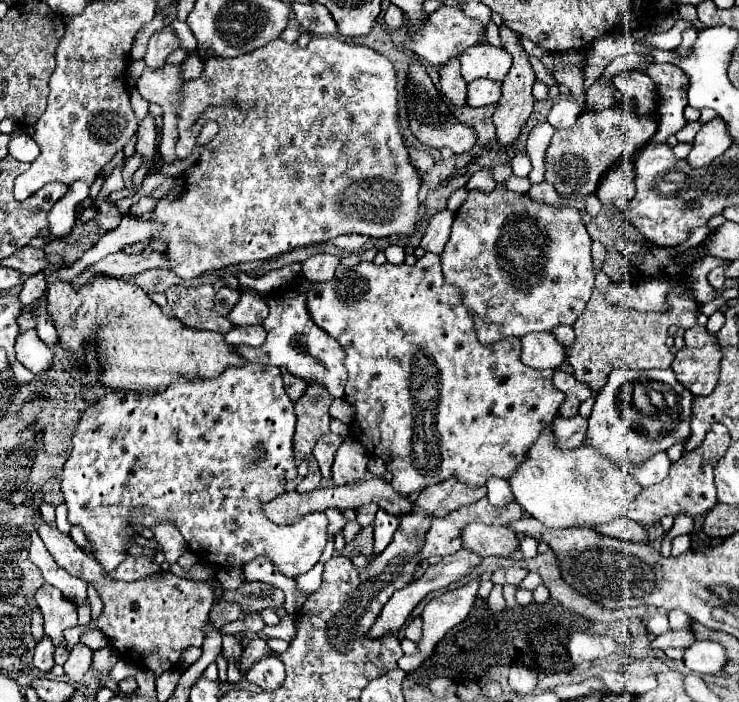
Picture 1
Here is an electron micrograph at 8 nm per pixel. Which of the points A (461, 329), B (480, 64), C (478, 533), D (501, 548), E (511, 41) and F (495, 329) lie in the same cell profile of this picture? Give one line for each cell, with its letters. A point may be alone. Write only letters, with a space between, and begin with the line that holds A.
A
B
C D
E
F

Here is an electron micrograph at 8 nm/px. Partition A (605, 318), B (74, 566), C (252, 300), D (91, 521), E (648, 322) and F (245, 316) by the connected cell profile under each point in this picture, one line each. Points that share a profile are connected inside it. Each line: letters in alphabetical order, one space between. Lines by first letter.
A E
B
C F
D

